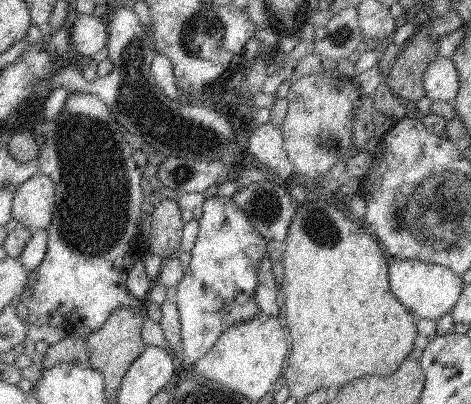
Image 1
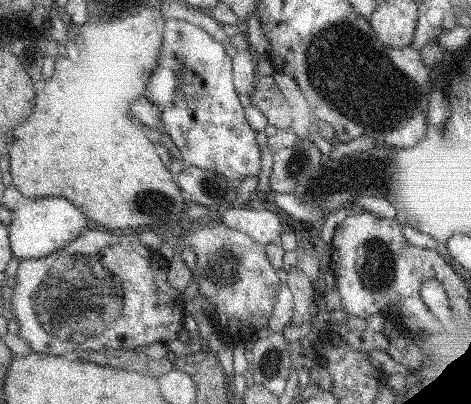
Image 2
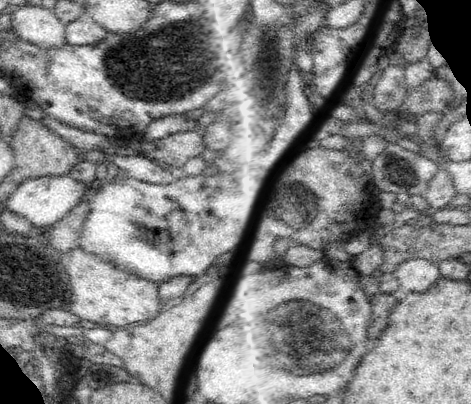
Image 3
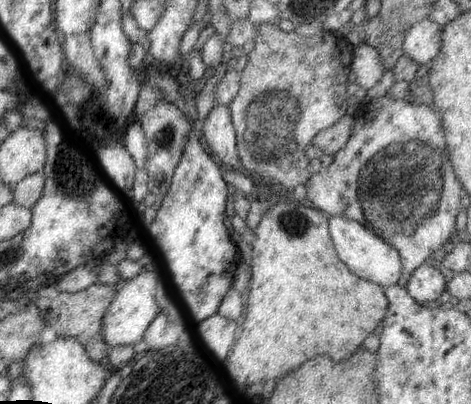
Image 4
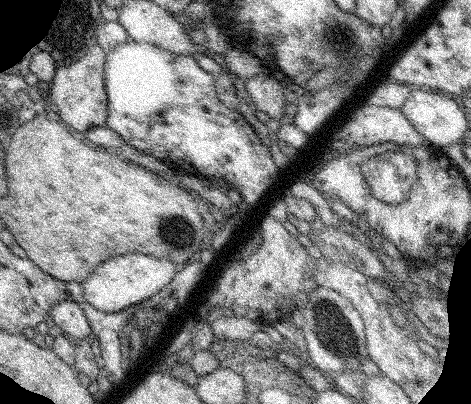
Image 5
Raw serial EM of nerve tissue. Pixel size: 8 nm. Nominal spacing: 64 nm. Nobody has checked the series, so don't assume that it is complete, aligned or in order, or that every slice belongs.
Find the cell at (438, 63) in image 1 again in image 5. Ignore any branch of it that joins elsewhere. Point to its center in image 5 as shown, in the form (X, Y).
(222, 388)

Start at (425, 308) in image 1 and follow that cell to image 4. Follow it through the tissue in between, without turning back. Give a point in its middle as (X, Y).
(370, 258)

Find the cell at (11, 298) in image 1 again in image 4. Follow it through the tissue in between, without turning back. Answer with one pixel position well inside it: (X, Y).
(11, 222)

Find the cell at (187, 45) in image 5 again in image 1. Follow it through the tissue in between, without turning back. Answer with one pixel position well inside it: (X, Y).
(150, 374)

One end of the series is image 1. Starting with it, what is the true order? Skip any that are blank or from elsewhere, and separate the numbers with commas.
1, 2, 3, 4, 5

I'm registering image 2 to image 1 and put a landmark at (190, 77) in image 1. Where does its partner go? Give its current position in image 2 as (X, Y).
(357, 226)

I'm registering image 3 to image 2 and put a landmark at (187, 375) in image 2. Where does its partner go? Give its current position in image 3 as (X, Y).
(400, 262)

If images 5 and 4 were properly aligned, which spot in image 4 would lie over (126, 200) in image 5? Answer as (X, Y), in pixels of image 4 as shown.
(291, 269)

